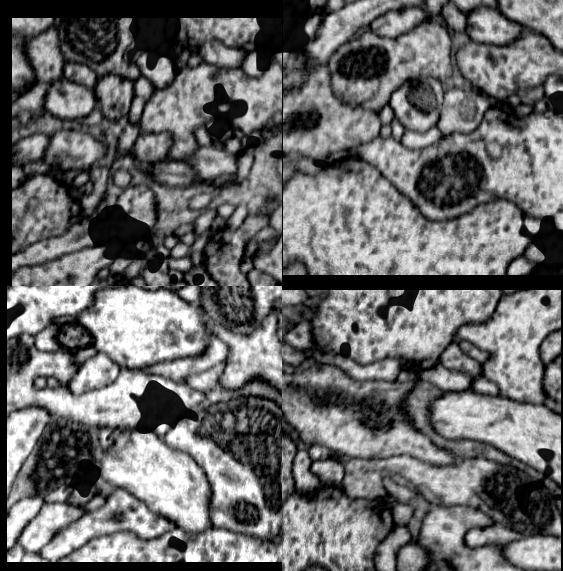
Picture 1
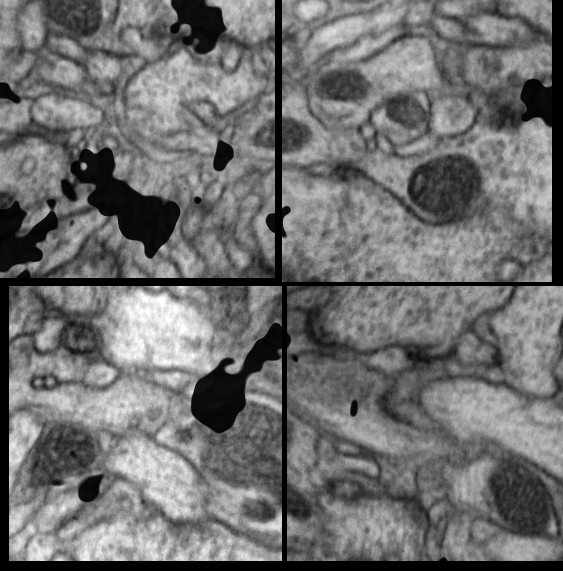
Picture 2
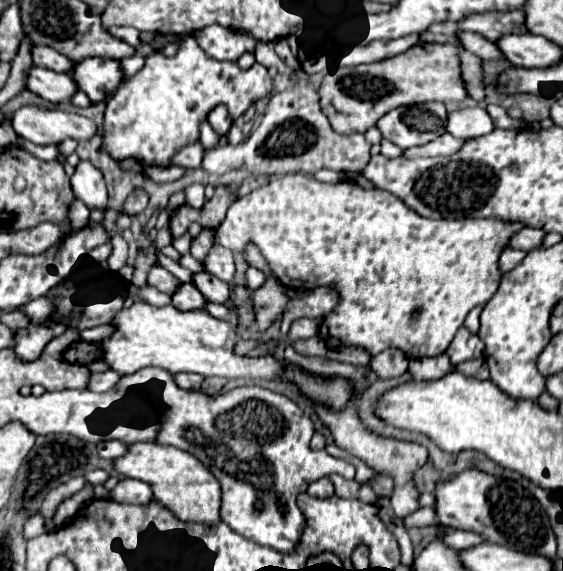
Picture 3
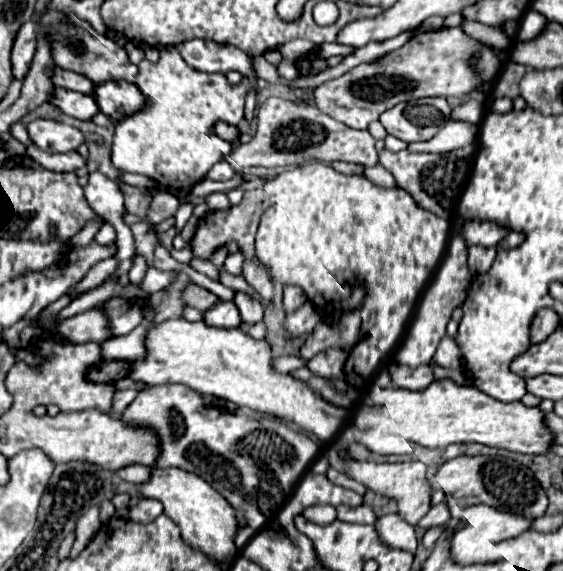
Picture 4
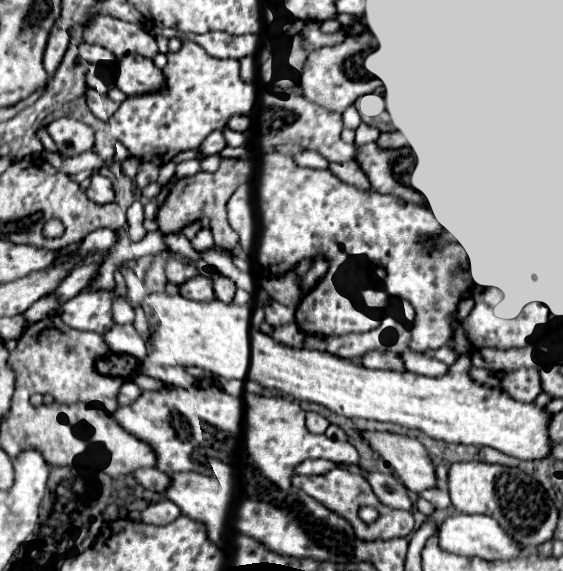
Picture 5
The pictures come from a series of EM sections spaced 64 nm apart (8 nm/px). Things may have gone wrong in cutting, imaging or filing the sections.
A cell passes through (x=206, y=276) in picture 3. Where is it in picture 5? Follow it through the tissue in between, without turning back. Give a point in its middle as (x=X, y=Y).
(x=224, y=289)

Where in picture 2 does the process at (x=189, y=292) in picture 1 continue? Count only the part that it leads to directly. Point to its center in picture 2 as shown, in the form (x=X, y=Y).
(x=201, y=296)

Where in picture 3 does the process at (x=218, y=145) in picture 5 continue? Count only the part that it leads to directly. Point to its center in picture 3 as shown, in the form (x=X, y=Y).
(x=192, y=157)

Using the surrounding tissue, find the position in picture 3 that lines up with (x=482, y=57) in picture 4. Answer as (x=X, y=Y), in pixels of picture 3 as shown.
(x=485, y=72)

